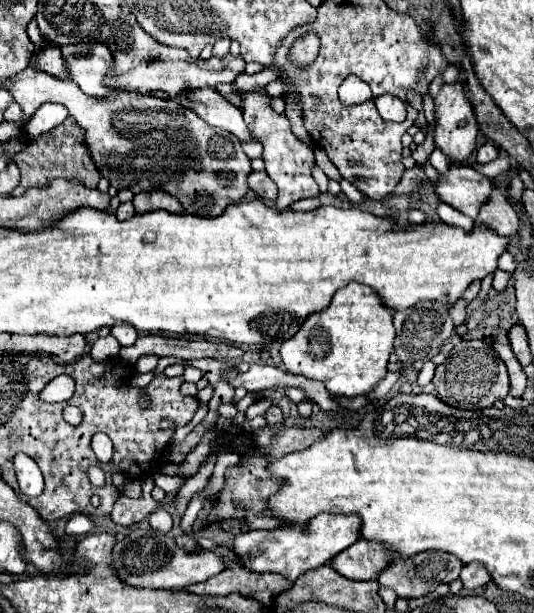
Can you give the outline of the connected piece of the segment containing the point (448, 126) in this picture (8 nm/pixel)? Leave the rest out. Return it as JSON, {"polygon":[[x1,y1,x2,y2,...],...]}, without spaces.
{"polygon":[[447,84,441,86,439,96,435,98,435,146,451,160,451,162,463,162,473,150,475,150,475,138,477,138,479,126,473,114,471,102,463,94,463,84]]}

